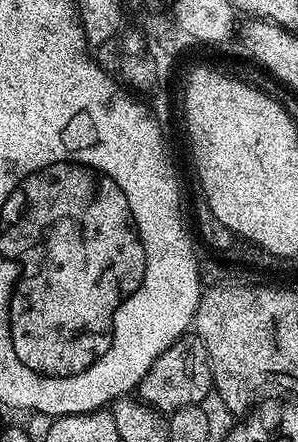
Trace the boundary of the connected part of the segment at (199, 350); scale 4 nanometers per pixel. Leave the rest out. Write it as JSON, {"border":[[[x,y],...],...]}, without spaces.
{"border":[[[186,333],[168,347],[147,369],[135,389],[136,398],[162,413],[172,413],[187,405],[199,405],[203,397],[213,390],[213,374],[207,357],[207,349],[200,337]]]}

